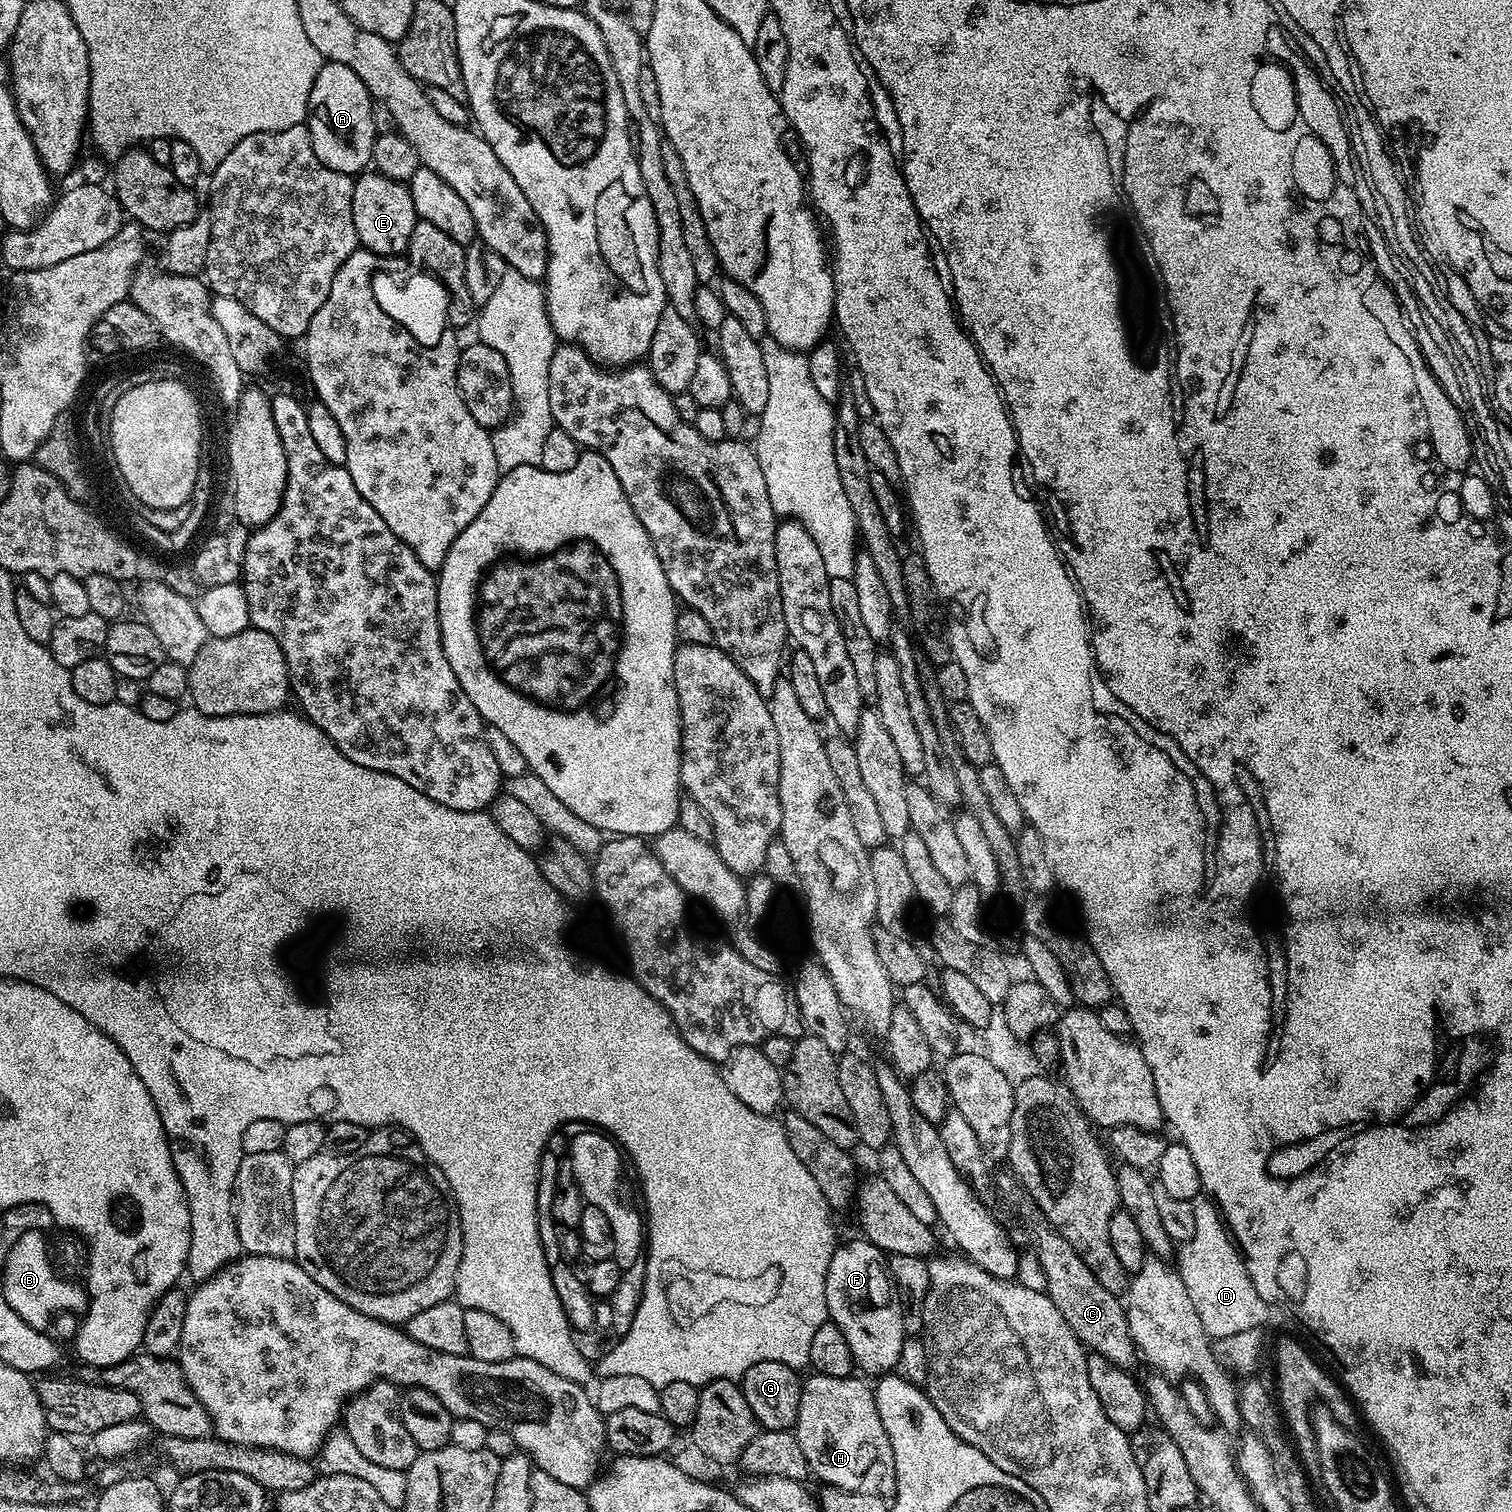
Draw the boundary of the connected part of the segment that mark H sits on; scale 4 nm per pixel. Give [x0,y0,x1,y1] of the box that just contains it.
[794,1374,892,1492]

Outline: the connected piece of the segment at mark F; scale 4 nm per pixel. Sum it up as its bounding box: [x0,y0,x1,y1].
[826,1238,906,1378]

